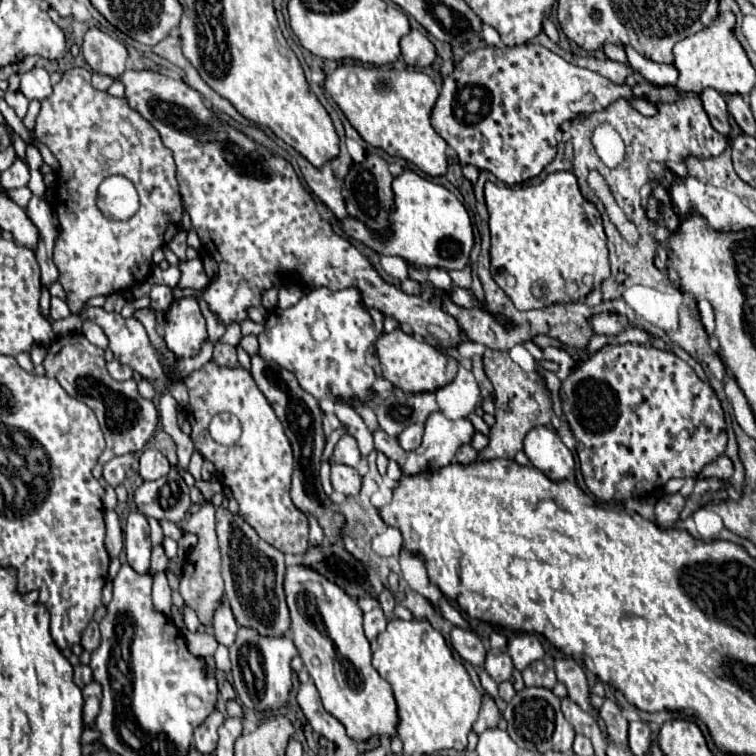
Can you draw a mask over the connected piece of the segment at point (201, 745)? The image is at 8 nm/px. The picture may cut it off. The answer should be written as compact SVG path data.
M213 711L197 729L195 729L195 747L203 753L203 755L213 755L215 751L215 743L217 743L217 729L223 723L225 713L221 711Z

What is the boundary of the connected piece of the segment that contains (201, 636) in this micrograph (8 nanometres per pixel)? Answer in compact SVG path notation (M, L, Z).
M187 633L185 635L185 641L187 641L187 647L189 651L195 655L195 657L203 657L203 659L209 659L213 657L215 649L217 649L217 641L213 635L209 633Z

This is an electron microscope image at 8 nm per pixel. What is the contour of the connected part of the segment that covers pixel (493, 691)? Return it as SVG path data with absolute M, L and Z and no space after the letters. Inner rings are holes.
M481 671L479 673L479 679L481 679L481 685L483 685L483 689L495 699L495 701L501 701L501 697L499 697L499 693L497 693L497 683L485 673L485 671Z

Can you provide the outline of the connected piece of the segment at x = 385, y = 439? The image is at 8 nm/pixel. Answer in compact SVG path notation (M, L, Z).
M437 411L437 413L431 413L429 419L425 421L425 435L423 435L421 447L415 449L415 451L411 451L411 453L403 451L403 449L399 447L399 443L395 443L395 439L389 437L389 435L387 435L385 431L381 431L381 429L379 429L377 433L373 433L373 439L375 439L375 449L381 451L381 453L385 453L389 459L397 461L399 469L401 469L405 475L419 475L419 473L423 473L423 471L437 471L437 469L449 465L451 459L453 459L453 455L457 453L457 449L459 449L461 445L469 443L471 437L473 437L473 433L475 433L475 427L471 425L469 419L451 421L451 419L447 419L443 413Z

